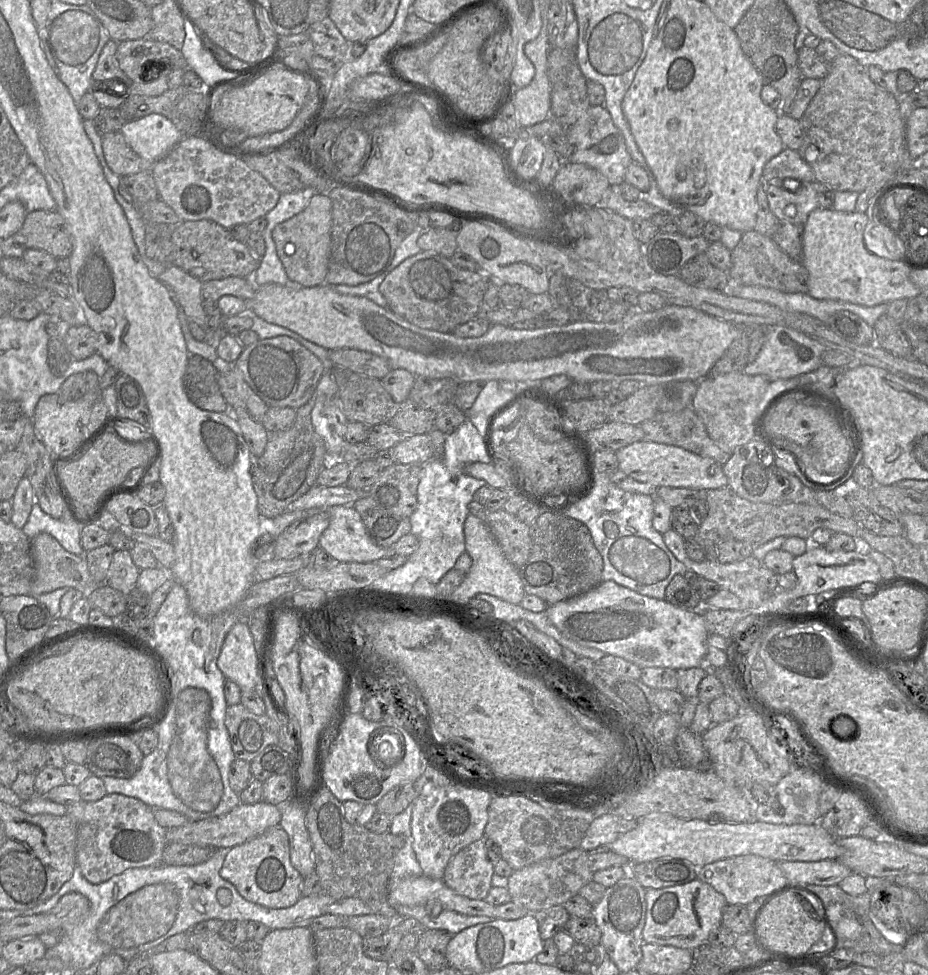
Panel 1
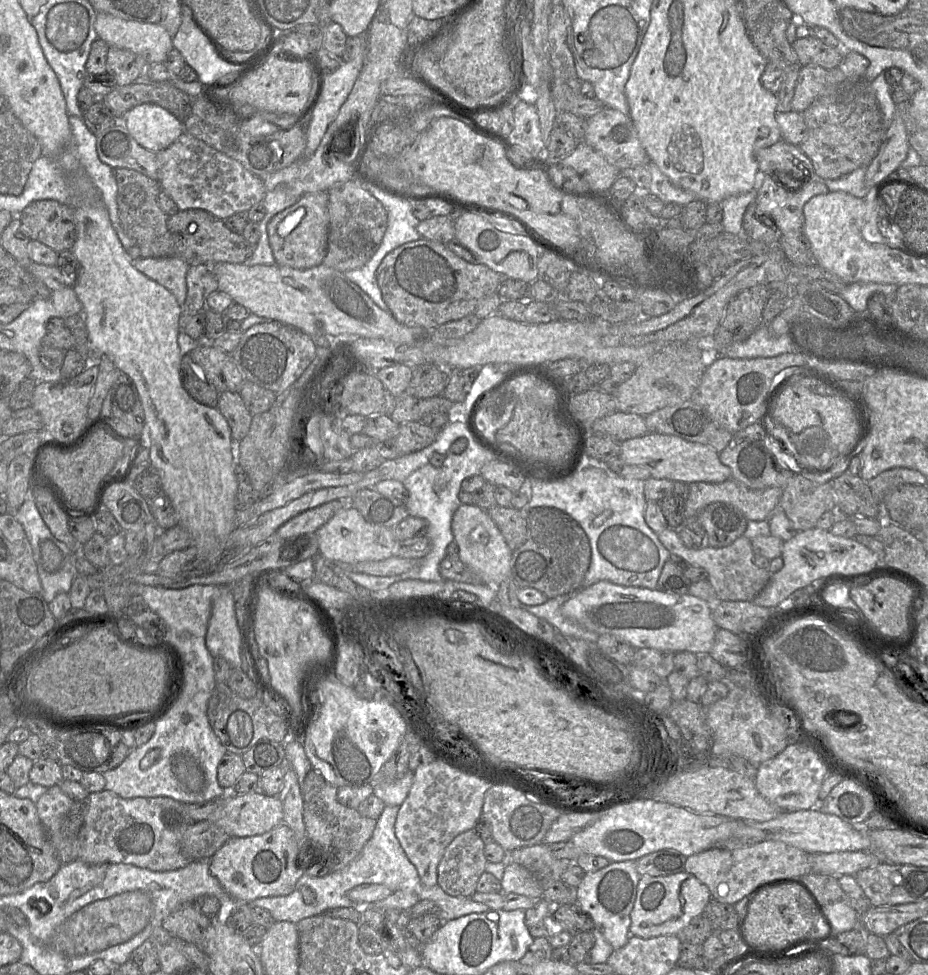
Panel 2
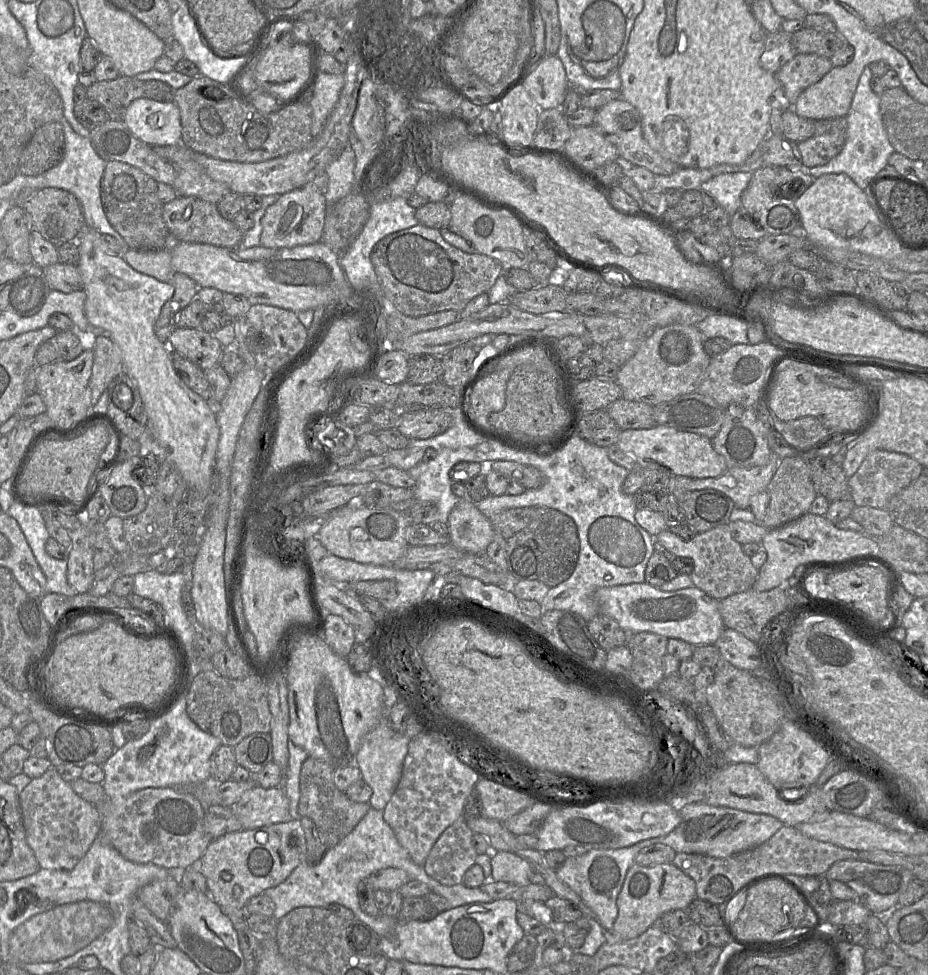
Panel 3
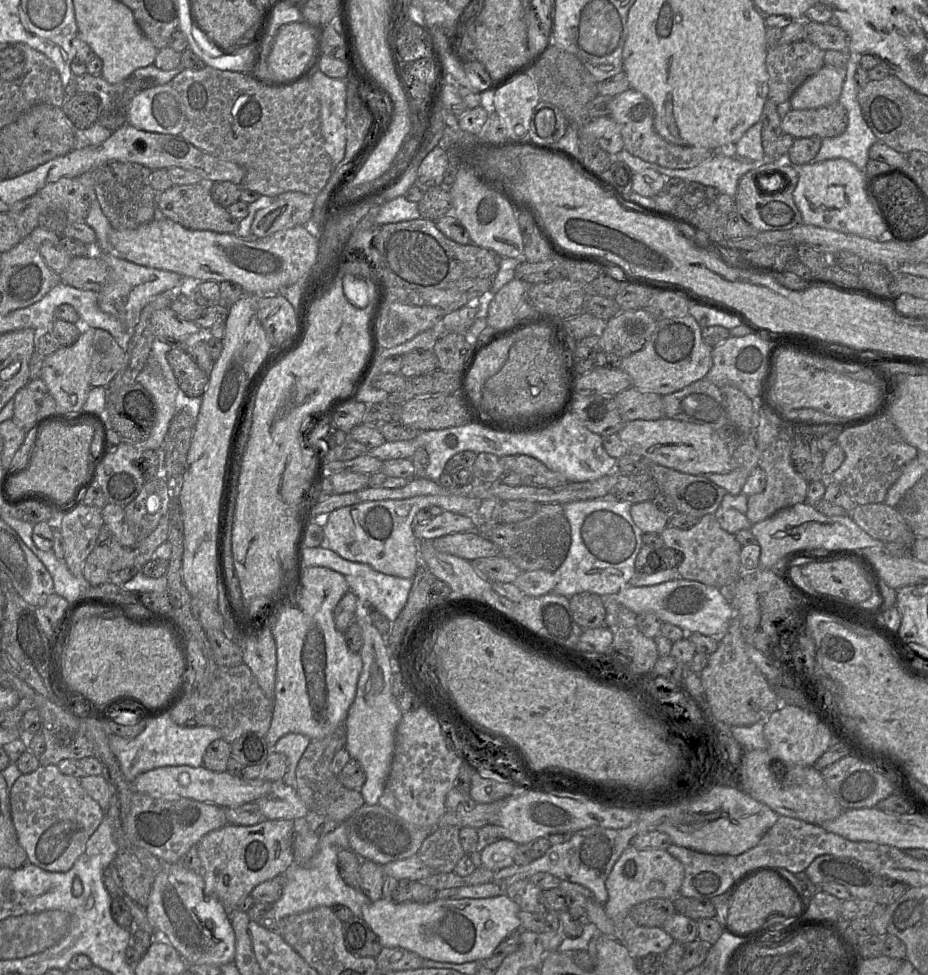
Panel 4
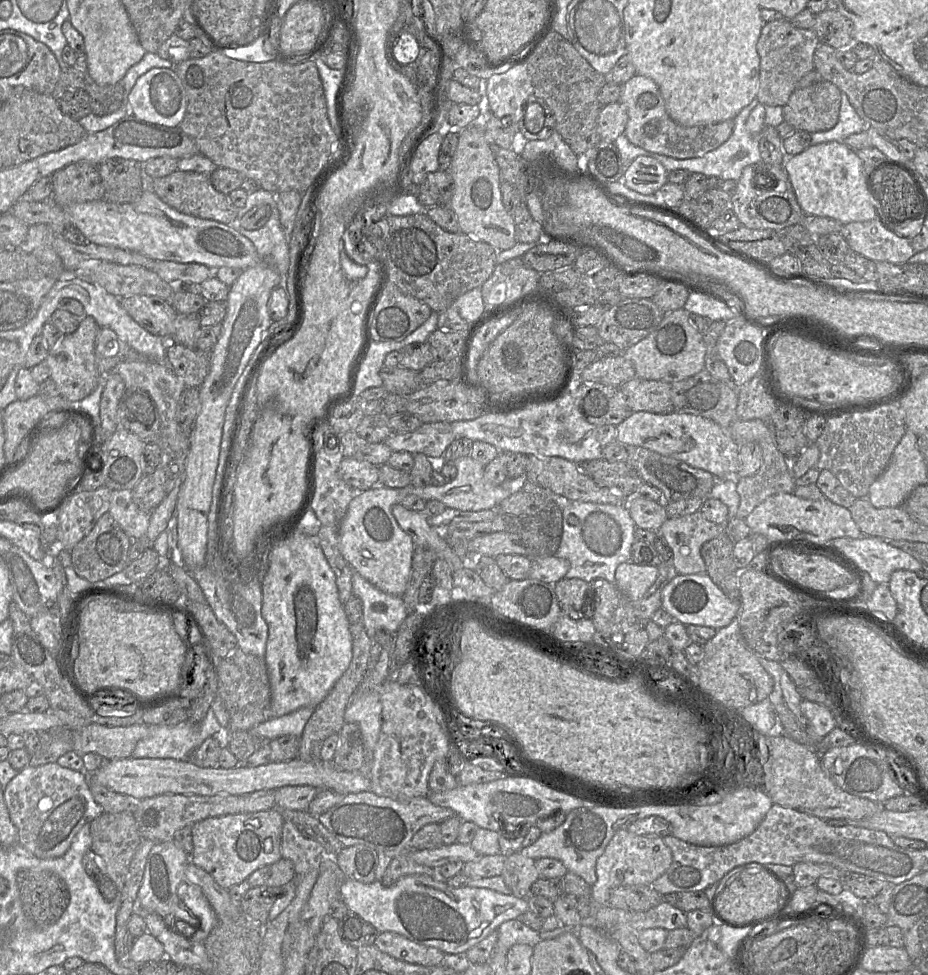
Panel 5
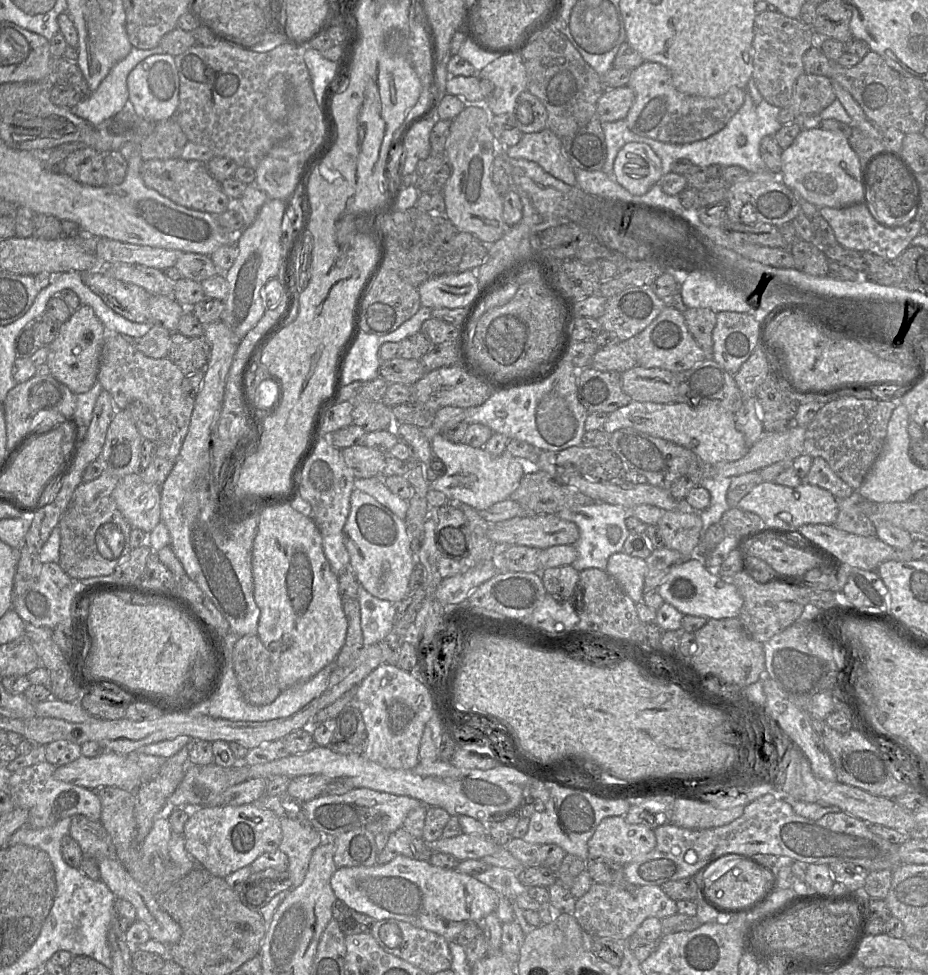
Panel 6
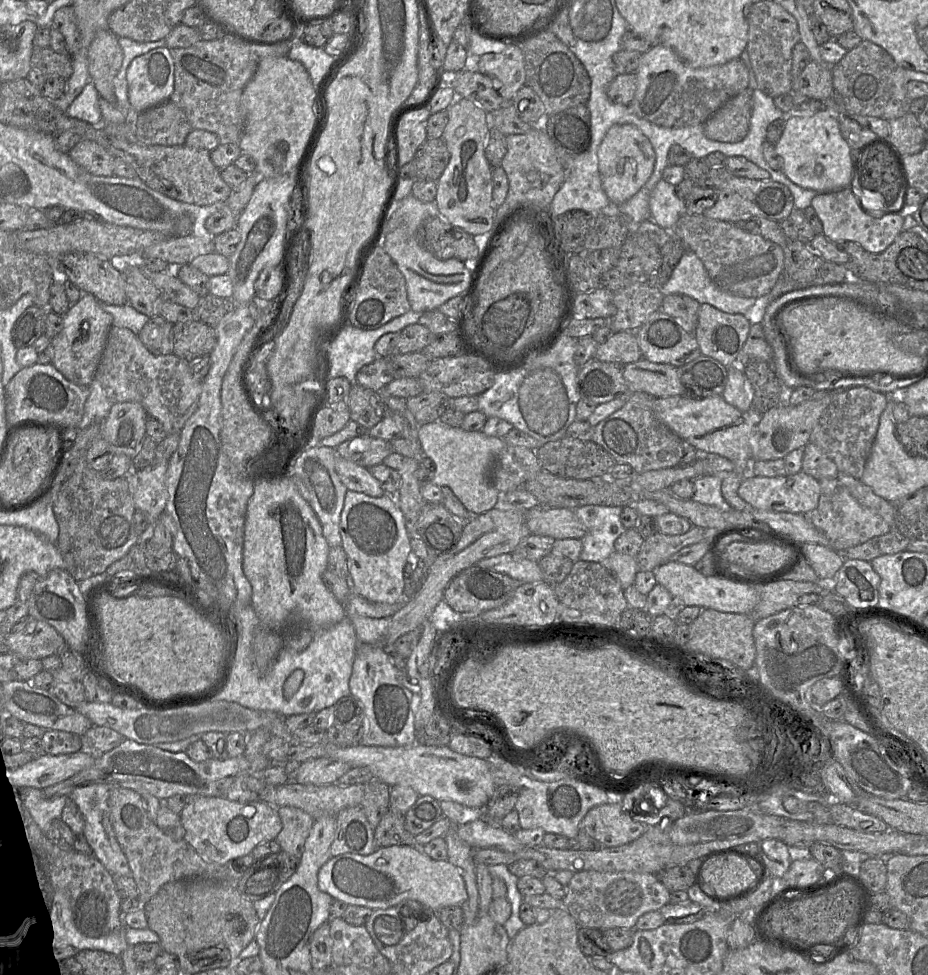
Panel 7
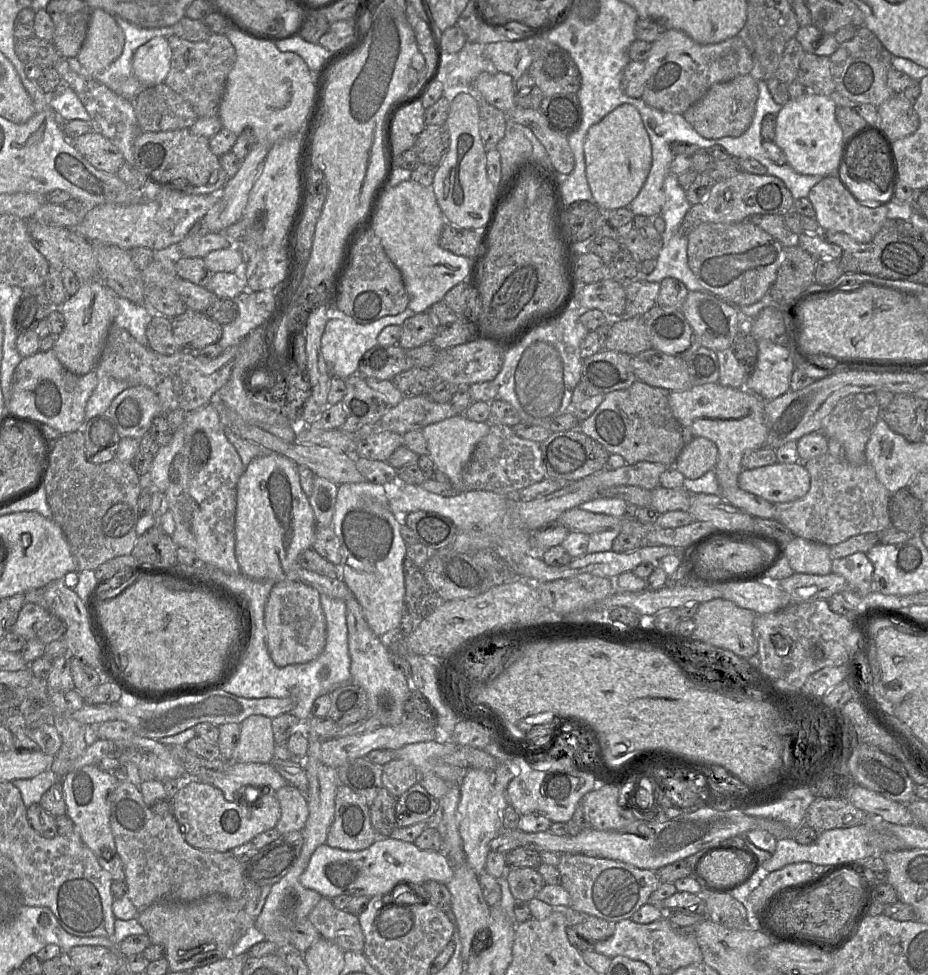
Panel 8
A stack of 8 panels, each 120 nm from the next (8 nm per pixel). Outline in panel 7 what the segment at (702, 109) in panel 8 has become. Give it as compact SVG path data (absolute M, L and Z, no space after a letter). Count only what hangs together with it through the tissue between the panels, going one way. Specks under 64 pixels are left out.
M747 88L728 100L703 124L705 136L714 141L738 143L750 129L752 91Z

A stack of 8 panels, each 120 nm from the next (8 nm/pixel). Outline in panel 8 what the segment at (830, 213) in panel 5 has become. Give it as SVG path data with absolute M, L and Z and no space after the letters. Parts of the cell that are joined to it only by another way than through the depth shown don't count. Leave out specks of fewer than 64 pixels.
M806 92L800 98L790 99L776 115L776 134L774 143L785 153L787 164L801 175L835 176L840 163L845 158L846 142L836 119L836 105L830 96Z

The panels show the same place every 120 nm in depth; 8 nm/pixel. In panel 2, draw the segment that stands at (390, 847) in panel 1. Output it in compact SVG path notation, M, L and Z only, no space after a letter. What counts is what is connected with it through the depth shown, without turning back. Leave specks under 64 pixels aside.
M313 768L305 775L300 791L308 843L306 850L298 854L299 864L309 859L315 865L325 866L328 873L344 868L360 854L372 836L376 820L363 817L356 809L342 805L337 800L337 788Z

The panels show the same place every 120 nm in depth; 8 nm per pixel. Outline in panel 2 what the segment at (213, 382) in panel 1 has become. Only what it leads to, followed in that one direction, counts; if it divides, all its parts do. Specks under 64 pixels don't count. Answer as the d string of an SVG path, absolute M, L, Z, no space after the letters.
M189 355L182 357L180 380L193 399L203 405L217 408L220 393L203 378Z

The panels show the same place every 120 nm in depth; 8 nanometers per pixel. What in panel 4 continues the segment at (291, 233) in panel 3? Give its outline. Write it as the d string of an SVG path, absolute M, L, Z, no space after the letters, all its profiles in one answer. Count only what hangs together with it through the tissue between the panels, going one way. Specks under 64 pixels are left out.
M286 192L266 208L257 211L251 233L258 239L266 238L277 231L295 226L309 226L313 215L315 196L302 192Z

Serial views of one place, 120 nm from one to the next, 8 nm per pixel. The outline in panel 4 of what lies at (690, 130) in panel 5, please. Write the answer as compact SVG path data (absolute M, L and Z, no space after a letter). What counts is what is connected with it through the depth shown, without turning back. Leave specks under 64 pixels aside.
M632 88L613 97L609 116L620 127L624 149L646 162L670 169L688 169L700 165L716 153L707 148L674 145L662 138L654 127L652 103Z

